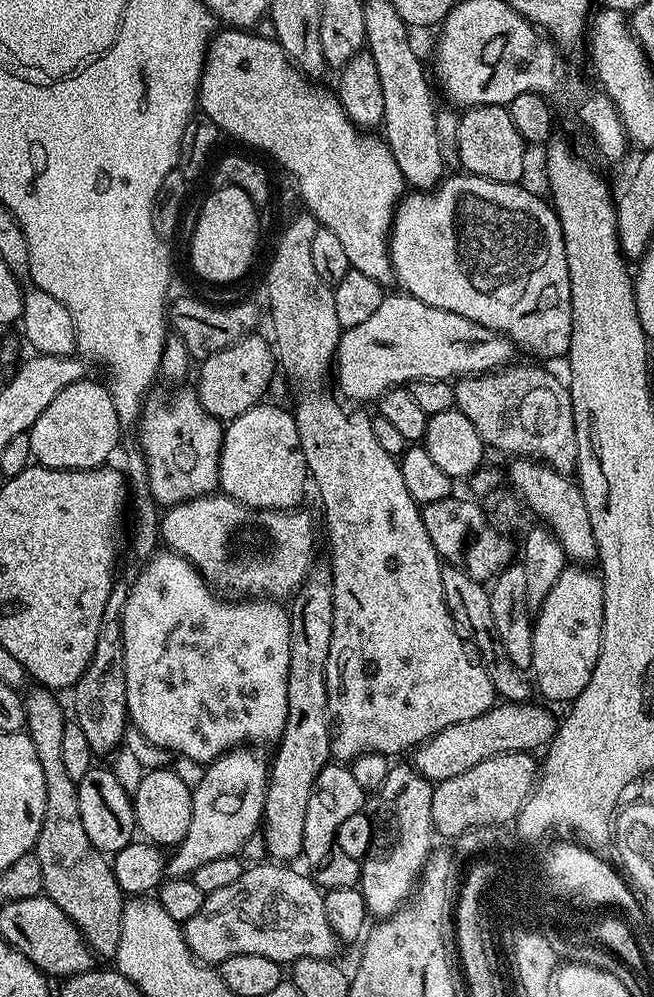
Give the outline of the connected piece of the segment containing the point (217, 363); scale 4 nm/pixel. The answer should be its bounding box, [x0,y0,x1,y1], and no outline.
[194,334,278,422]

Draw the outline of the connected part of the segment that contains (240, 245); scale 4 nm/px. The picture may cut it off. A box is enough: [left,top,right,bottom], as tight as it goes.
[192,186,260,284]

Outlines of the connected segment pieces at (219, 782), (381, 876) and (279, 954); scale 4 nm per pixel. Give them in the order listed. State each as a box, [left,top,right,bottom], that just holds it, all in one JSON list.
[[166,746,268,878],[358,763,434,917],[183,862,338,966]]

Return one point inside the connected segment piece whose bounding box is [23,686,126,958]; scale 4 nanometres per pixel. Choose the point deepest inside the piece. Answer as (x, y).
(78, 878)

